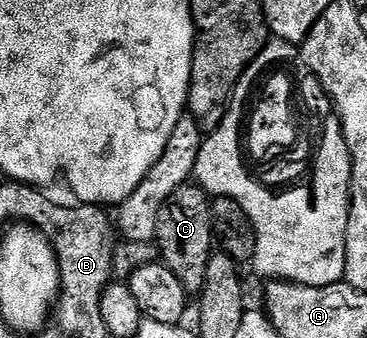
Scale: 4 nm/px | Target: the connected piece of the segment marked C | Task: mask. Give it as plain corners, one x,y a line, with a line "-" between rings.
189,181
179,186
166,199
158,213
158,229
154,240
162,262
182,281
185,292
199,293
204,288
209,257
214,253
210,197
206,190

